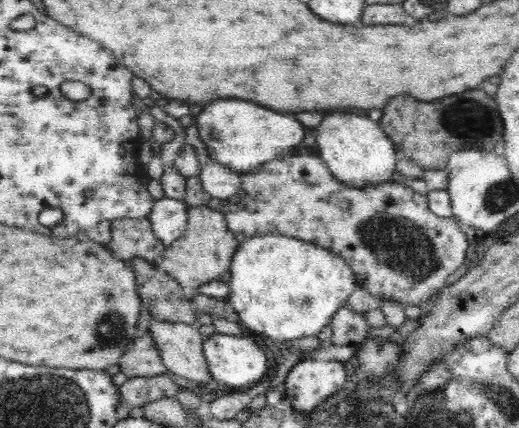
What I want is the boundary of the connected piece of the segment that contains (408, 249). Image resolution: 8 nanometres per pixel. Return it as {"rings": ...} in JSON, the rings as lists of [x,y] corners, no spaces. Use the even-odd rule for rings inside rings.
{"rings":[[[301,144],[298,146],[300,153],[296,155],[283,154],[281,157],[262,163],[260,167],[255,170],[240,173],[240,179],[242,180],[241,188],[244,189],[244,197],[236,198],[231,203],[221,207],[222,213],[225,215],[227,226],[230,231],[244,233],[248,238],[256,235],[264,234],[282,234],[296,239],[301,239],[312,244],[316,244],[328,251],[334,252],[339,255],[351,270],[354,272],[356,278],[356,284],[358,287],[368,290],[370,294],[378,296],[378,298],[384,298],[388,300],[396,300],[400,302],[402,306],[407,305],[420,305],[422,301],[430,300],[434,295],[438,294],[438,291],[446,287],[446,280],[462,263],[466,257],[466,249],[468,249],[468,240],[466,234],[460,229],[460,222],[452,215],[450,217],[440,217],[434,215],[430,211],[426,194],[420,194],[406,186],[406,184],[398,184],[394,181],[382,182],[381,184],[368,184],[363,188],[356,188],[356,186],[348,186],[336,179],[336,176],[332,175],[328,164],[324,162],[324,159],[318,154],[316,146],[305,146]]]}

